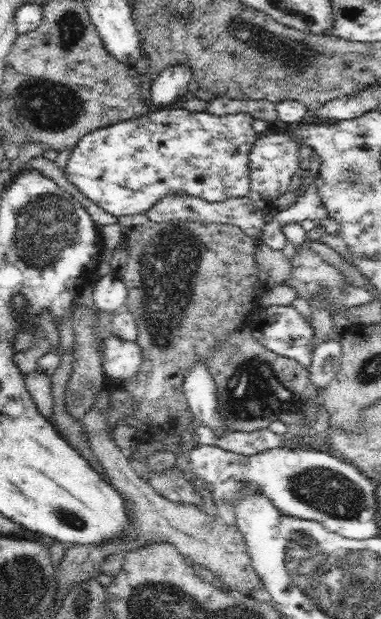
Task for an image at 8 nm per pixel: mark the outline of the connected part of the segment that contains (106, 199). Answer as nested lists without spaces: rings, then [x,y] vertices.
[[[152,108],[152,111],[143,117],[130,119],[126,122],[115,123],[84,135],[74,147],[67,165],[64,168],[64,173],[66,173],[68,180],[70,180],[70,182],[72,182],[72,184],[74,184],[74,186],[76,186],[86,198],[91,199],[91,201],[96,203],[98,207],[104,209],[107,213],[114,215],[116,218],[120,216],[147,213],[152,207],[156,206],[156,203],[158,203],[160,199],[167,197],[168,194],[190,195],[205,199],[205,201],[210,203],[248,196],[251,182],[249,174],[249,156],[254,143],[260,138],[260,136],[254,132],[252,121],[253,118],[244,113],[234,113],[234,115],[224,115],[219,117],[218,115],[211,115],[206,111],[192,112],[182,108]]]

